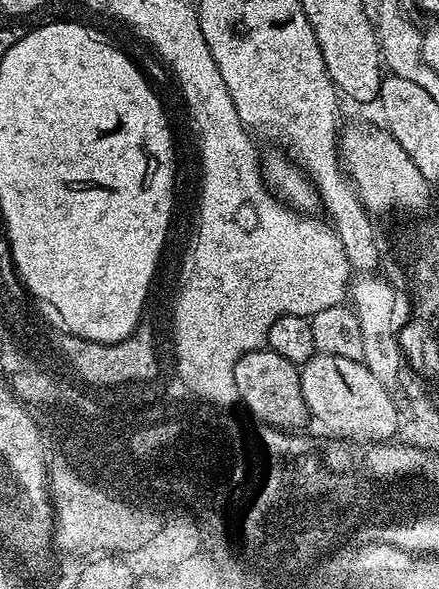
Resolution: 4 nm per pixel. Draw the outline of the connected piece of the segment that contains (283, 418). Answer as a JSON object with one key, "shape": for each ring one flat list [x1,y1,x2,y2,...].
{"shape":[[268,347,251,351,235,363,235,387,240,404,245,404,258,422,278,430,301,431,311,421,301,386,301,369]]}

